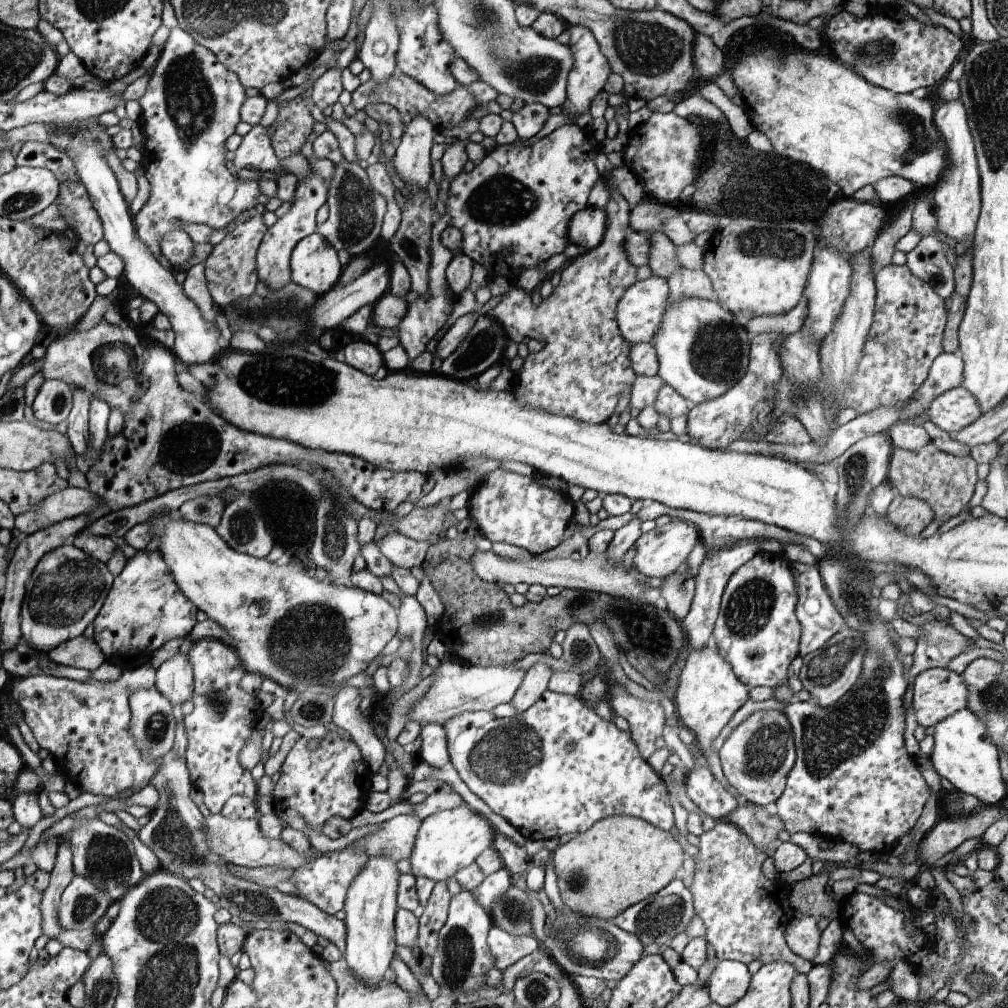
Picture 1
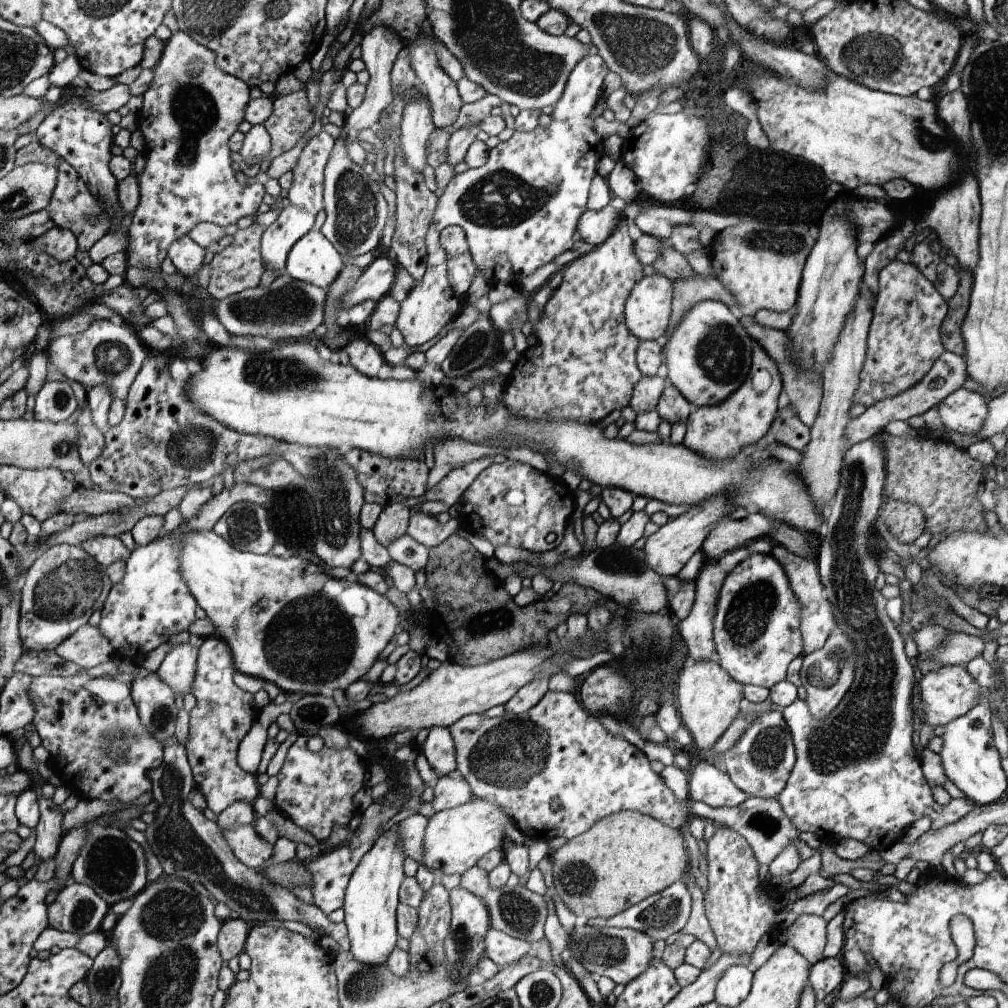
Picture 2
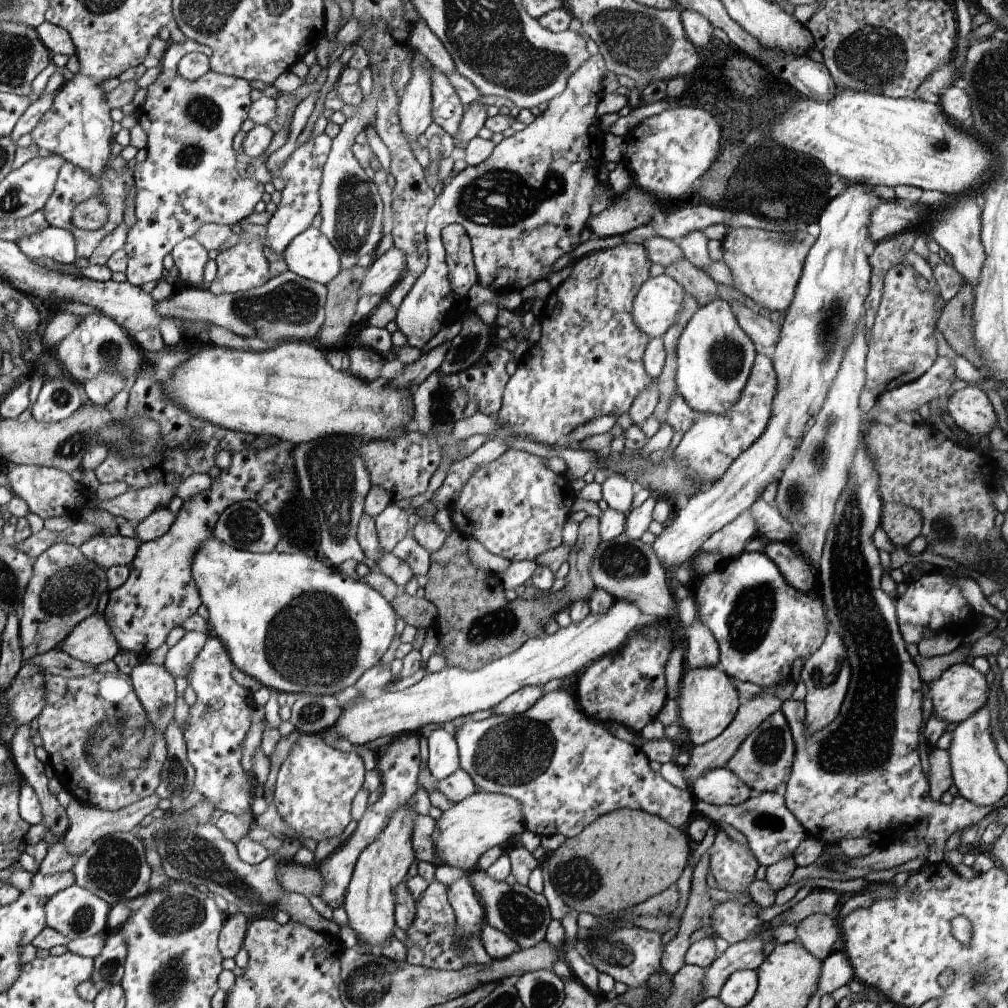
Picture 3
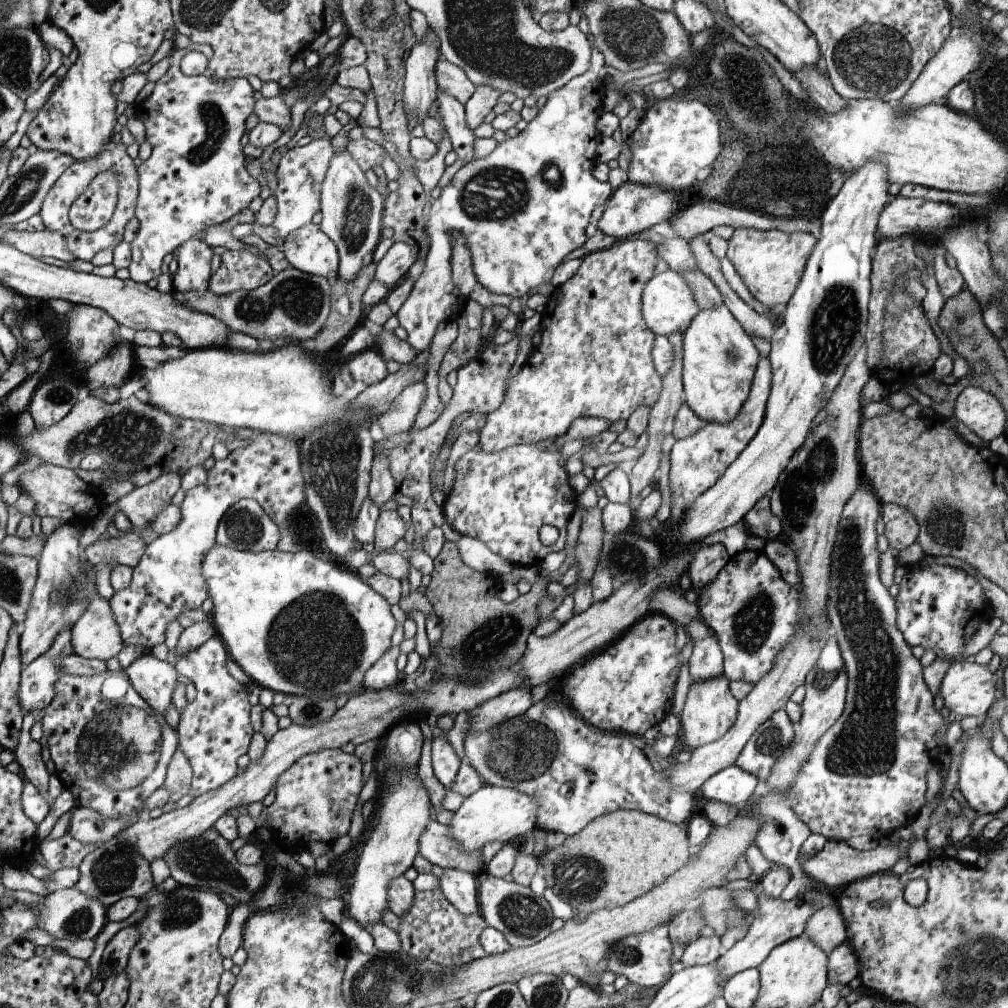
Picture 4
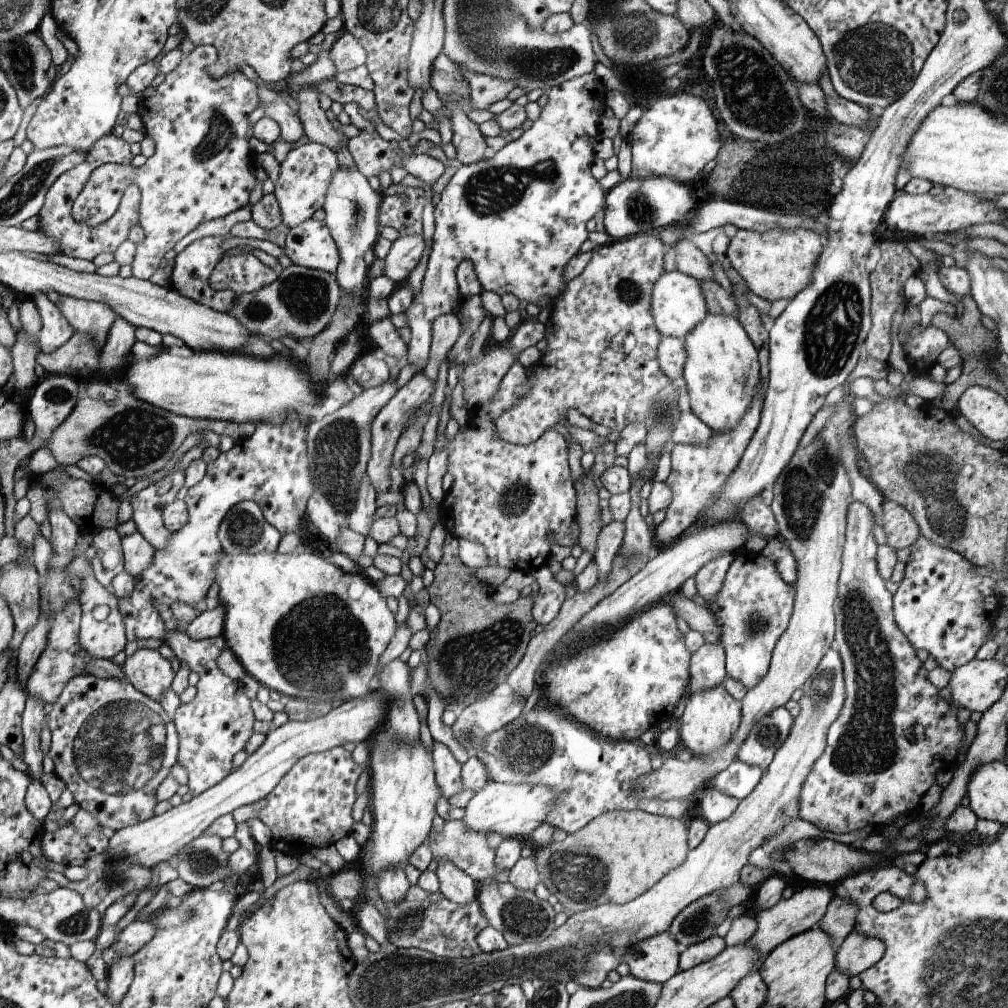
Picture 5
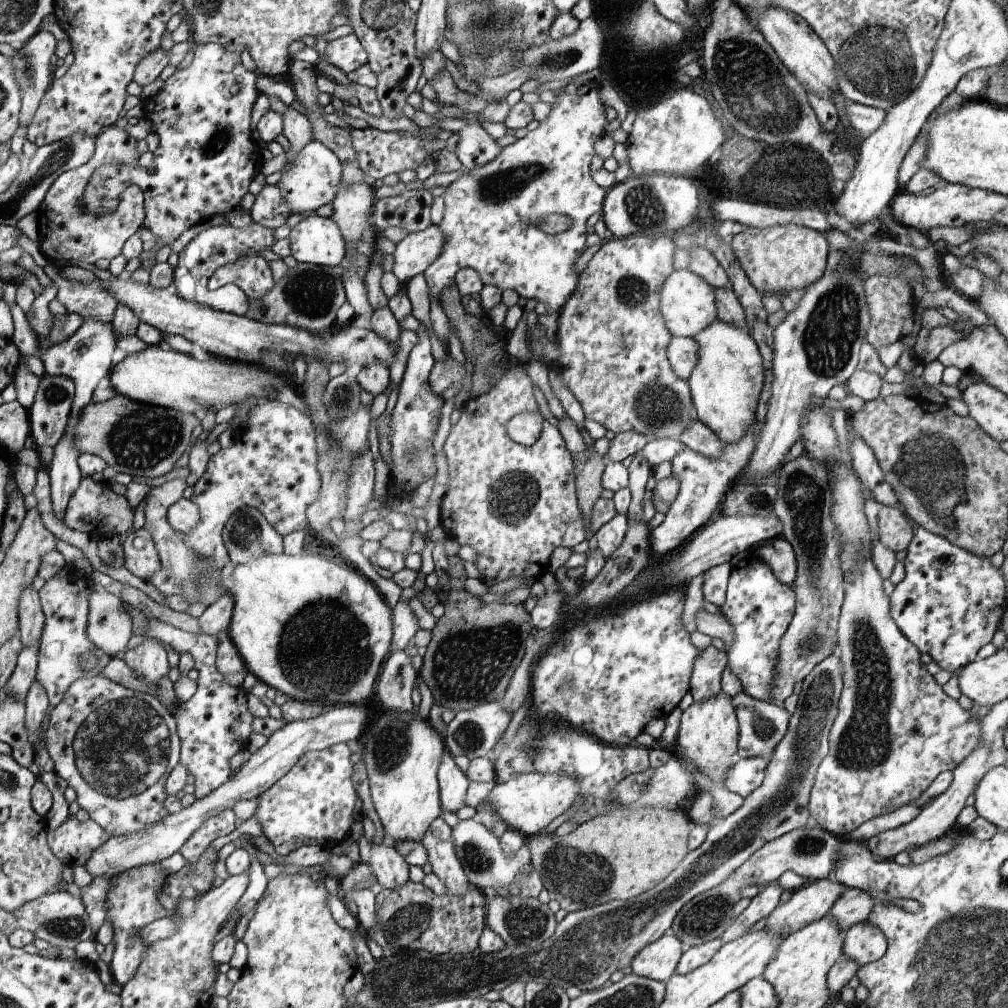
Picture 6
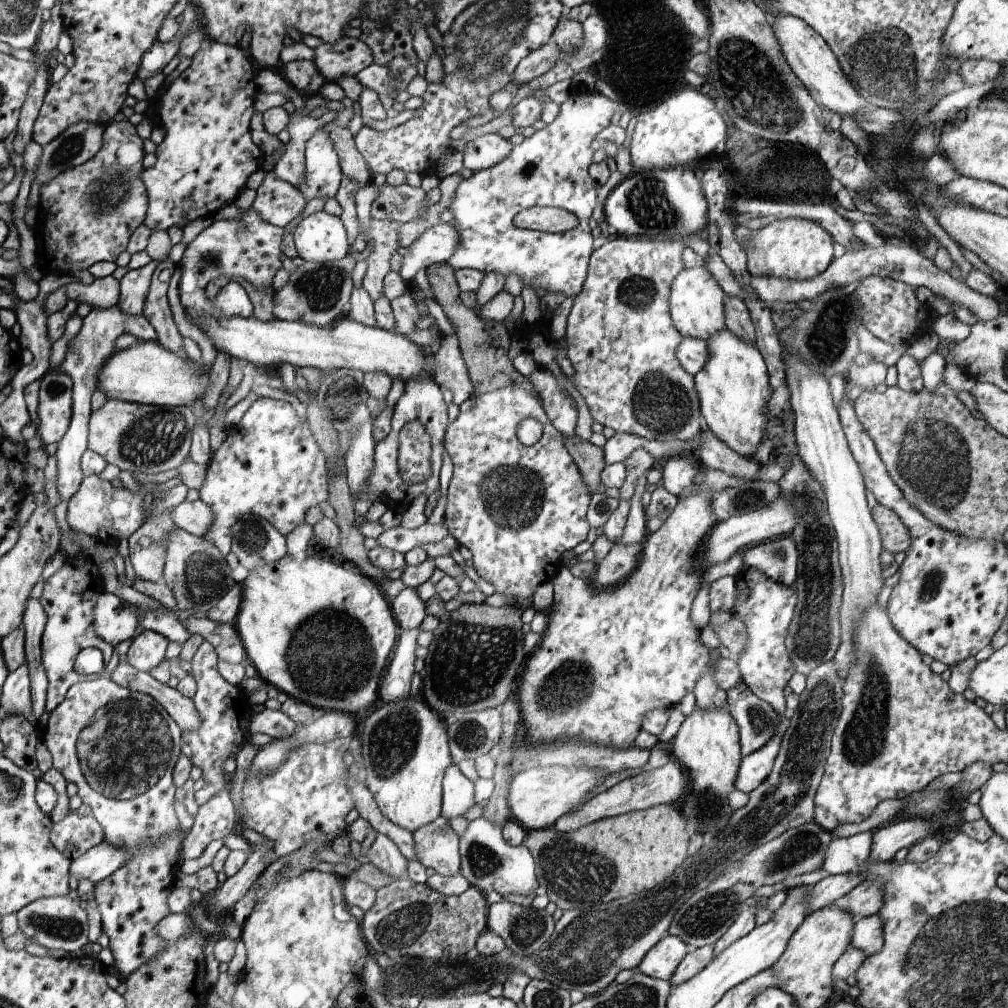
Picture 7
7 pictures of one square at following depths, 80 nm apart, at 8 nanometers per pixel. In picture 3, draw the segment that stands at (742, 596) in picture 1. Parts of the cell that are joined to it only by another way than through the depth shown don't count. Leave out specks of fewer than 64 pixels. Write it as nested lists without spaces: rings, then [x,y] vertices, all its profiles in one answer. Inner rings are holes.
[[[743,552],[724,562],[712,574],[701,580],[694,594],[698,618],[710,629],[719,642],[718,668],[736,682],[751,682],[764,688],[772,688],[789,678],[796,658],[811,656],[829,631],[825,609],[816,595],[804,594],[791,587],[782,576],[776,563],[761,552]]]

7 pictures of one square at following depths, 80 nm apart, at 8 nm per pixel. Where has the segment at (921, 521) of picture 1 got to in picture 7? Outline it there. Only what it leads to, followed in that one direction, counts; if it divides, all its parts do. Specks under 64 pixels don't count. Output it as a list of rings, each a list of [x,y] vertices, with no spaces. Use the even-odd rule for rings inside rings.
[[[876,504],[871,512],[881,534],[883,549],[894,555],[906,551],[910,547],[911,535],[900,516],[882,504]]]

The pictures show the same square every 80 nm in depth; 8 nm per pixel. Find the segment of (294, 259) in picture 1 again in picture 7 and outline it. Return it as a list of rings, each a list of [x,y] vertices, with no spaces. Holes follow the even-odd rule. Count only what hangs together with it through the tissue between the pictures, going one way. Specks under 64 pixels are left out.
[[[326,211],[304,218],[292,233],[298,256],[305,261],[336,262],[350,250],[341,218]]]

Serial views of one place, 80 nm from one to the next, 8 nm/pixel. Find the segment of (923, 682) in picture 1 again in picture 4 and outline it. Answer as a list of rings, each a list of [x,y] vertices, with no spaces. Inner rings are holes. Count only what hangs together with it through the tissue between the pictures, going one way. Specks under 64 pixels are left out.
[[[974,660],[956,663],[945,674],[939,692],[944,697],[946,712],[956,712],[960,718],[965,716],[976,716],[979,718],[989,710],[996,700],[996,693],[998,693],[996,689],[996,674],[990,670],[988,665],[976,664]]]

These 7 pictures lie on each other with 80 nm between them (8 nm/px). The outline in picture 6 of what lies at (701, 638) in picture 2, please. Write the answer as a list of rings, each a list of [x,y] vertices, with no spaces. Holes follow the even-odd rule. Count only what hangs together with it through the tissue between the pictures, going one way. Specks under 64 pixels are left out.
[[[713,645],[708,646],[698,654],[694,660],[689,693],[694,697],[694,702],[708,700],[720,694],[722,674],[727,667],[727,654],[718,650]]]

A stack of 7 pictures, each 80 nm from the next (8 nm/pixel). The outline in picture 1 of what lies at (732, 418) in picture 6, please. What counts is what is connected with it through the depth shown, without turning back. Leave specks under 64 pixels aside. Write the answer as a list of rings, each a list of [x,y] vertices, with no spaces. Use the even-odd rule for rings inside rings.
[[[684,297],[679,303],[672,303],[664,311],[661,327],[653,337],[652,344],[657,350],[660,377],[664,384],[670,385],[680,396],[696,404],[718,398],[735,385],[744,376],[749,363],[749,340],[744,327],[741,327],[734,315],[719,301]]]

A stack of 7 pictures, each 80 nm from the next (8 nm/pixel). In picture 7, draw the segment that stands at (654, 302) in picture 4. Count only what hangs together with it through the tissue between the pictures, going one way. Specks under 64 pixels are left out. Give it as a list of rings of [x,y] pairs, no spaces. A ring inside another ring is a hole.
[[[706,266],[684,268],[670,286],[668,292],[668,312],[672,318],[674,328],[683,337],[695,337],[700,339],[710,338],[712,334],[718,334],[724,330],[724,290],[712,278],[712,274],[706,270]]]

